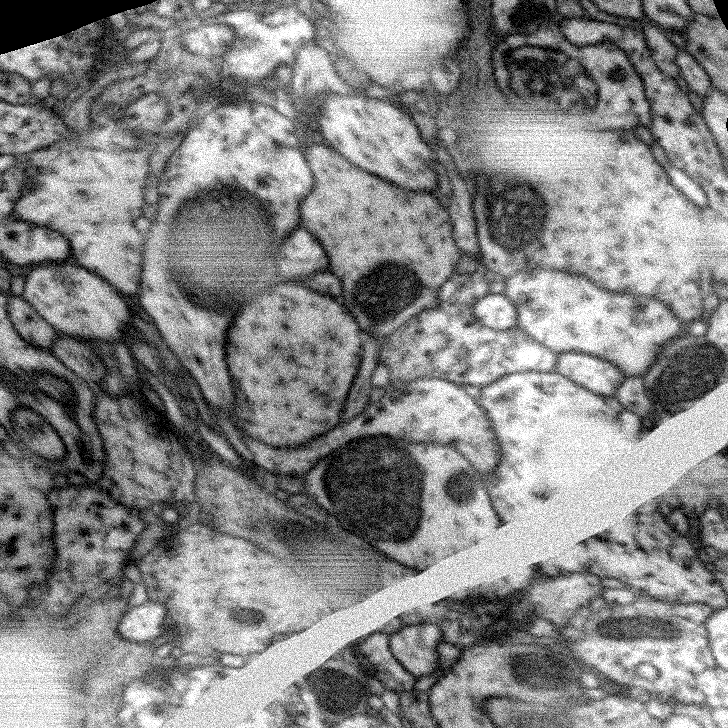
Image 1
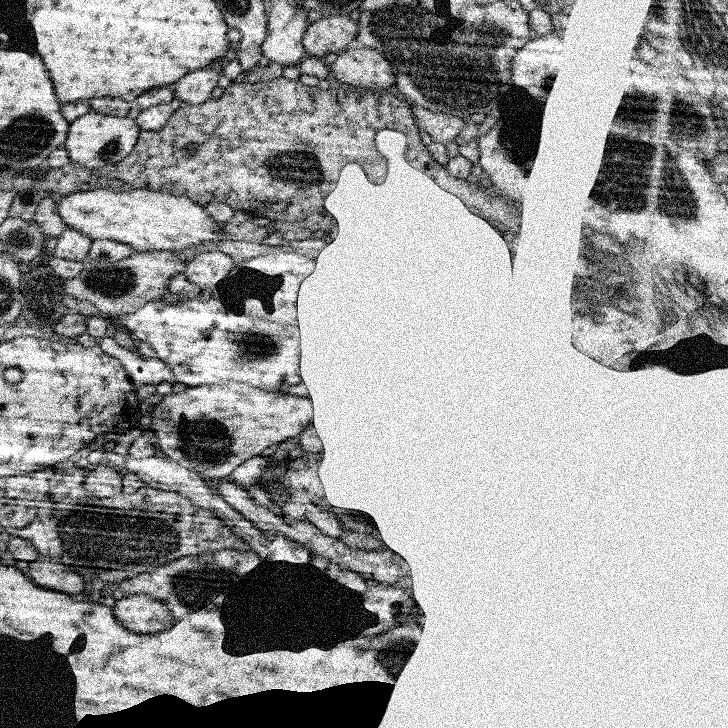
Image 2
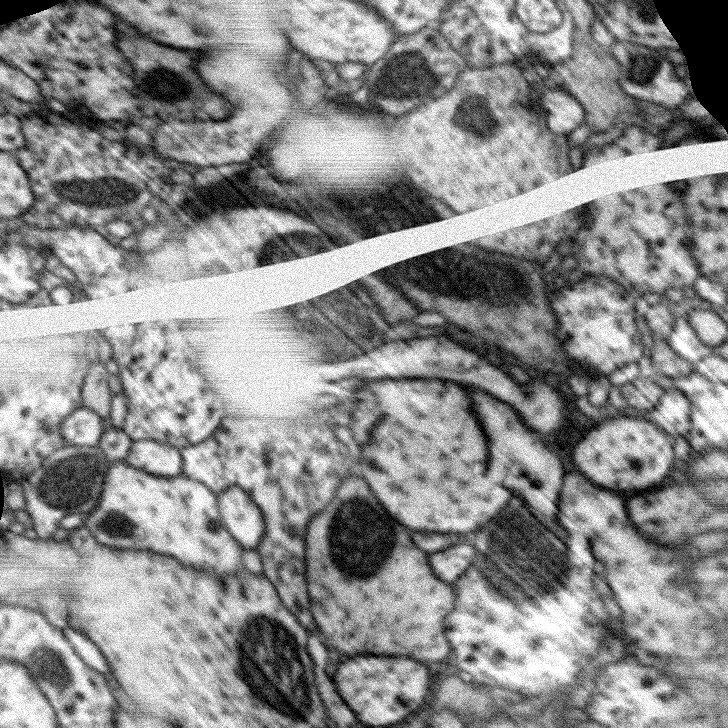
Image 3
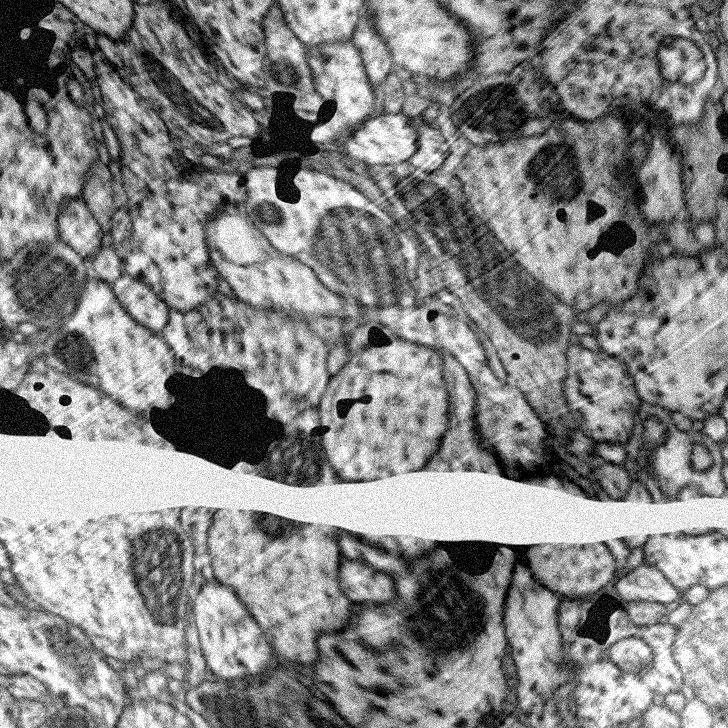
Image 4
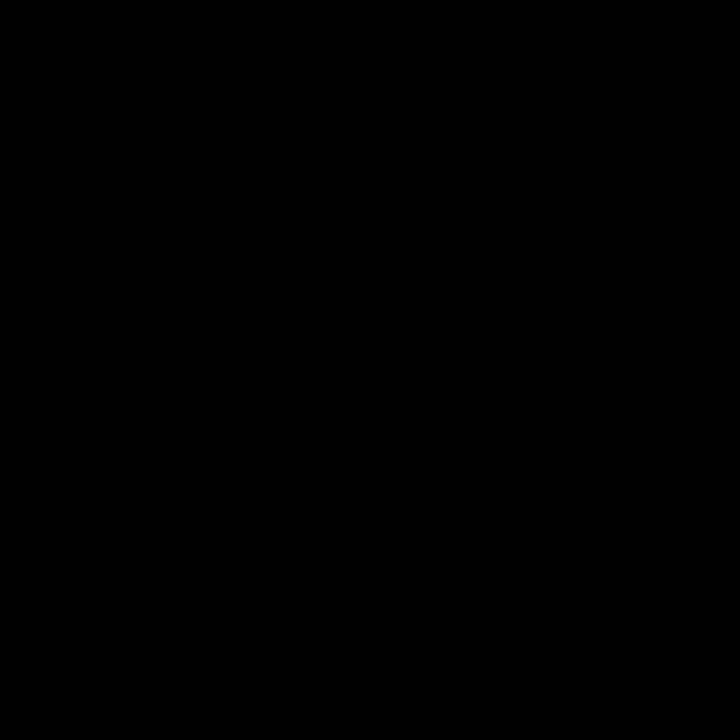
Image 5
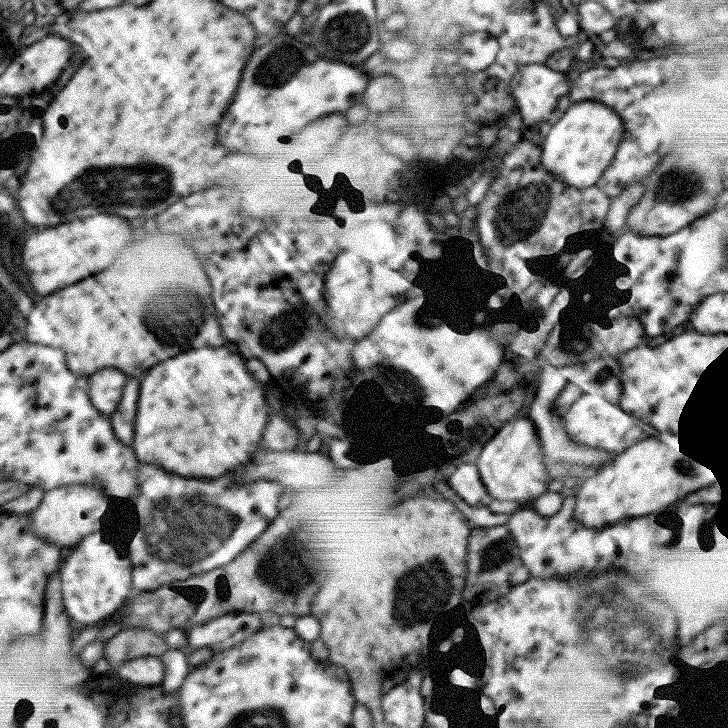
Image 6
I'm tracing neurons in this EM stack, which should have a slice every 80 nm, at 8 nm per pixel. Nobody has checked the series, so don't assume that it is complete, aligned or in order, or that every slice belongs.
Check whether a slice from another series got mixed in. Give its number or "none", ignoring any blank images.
2

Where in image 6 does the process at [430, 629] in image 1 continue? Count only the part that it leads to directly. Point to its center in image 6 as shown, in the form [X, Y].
[511, 468]

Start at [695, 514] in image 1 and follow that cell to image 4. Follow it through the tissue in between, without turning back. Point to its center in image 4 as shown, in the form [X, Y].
[99, 197]

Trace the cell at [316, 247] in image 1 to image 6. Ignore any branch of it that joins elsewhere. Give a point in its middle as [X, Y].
[104, 389]

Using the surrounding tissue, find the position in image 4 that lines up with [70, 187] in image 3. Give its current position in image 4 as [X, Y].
[160, 69]

